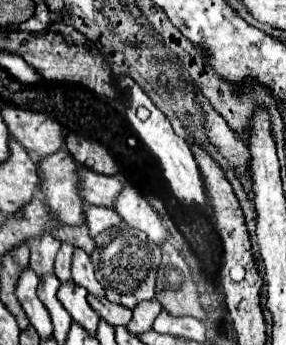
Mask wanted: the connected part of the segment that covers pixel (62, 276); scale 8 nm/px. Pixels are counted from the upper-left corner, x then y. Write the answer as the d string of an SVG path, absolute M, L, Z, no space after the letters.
M61 243L61 249L57 253L57 259L55 259L55 265L53 265L53 271L57 275L59 281L71 281L71 273L69 273L69 265L71 265L71 257L73 257L73 245L69 243Z

